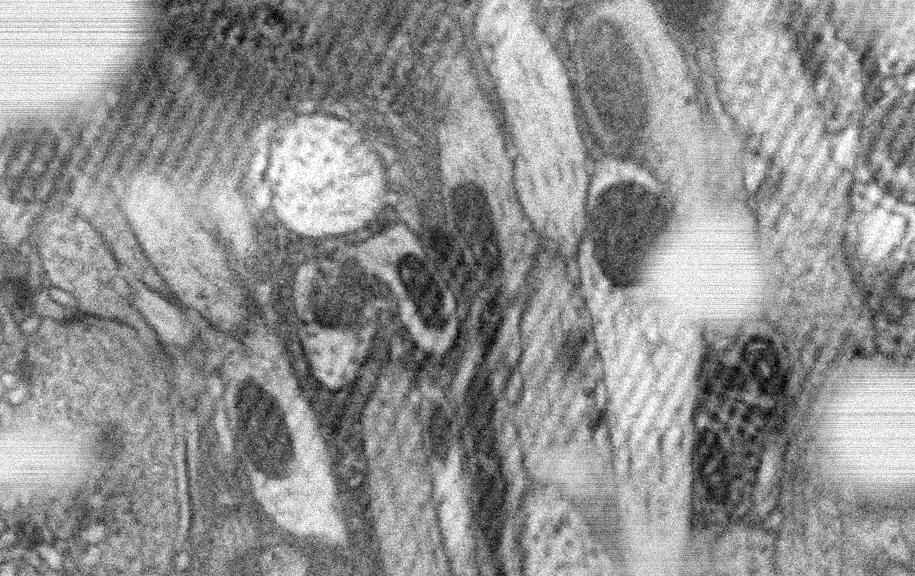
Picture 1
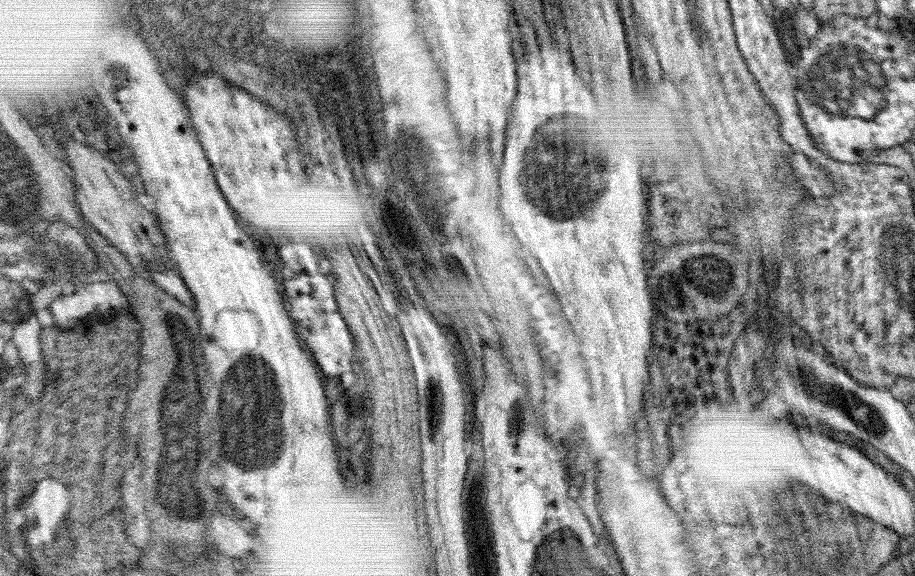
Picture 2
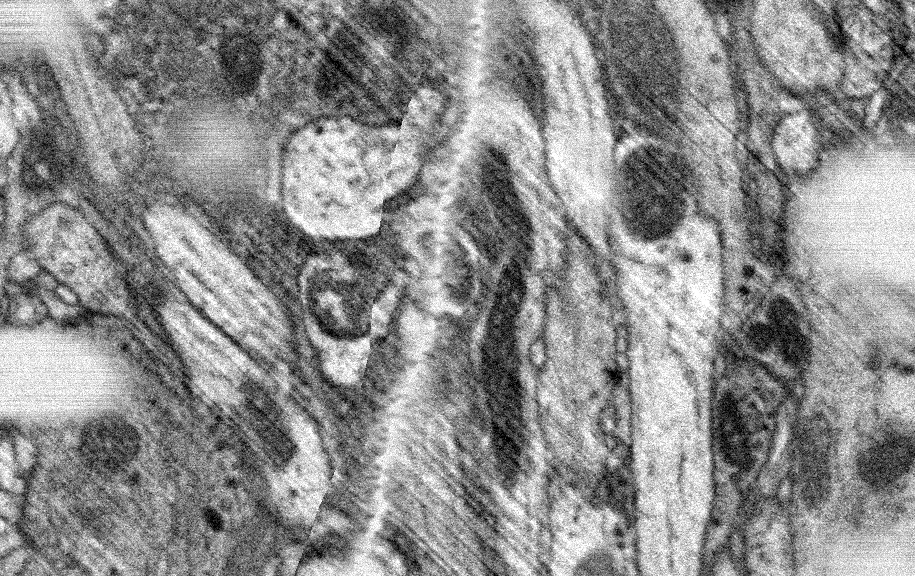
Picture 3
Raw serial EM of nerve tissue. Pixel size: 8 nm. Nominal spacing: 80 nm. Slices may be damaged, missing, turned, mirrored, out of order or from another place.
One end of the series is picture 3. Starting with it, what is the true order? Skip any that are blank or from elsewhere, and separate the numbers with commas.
3, 1, 2

